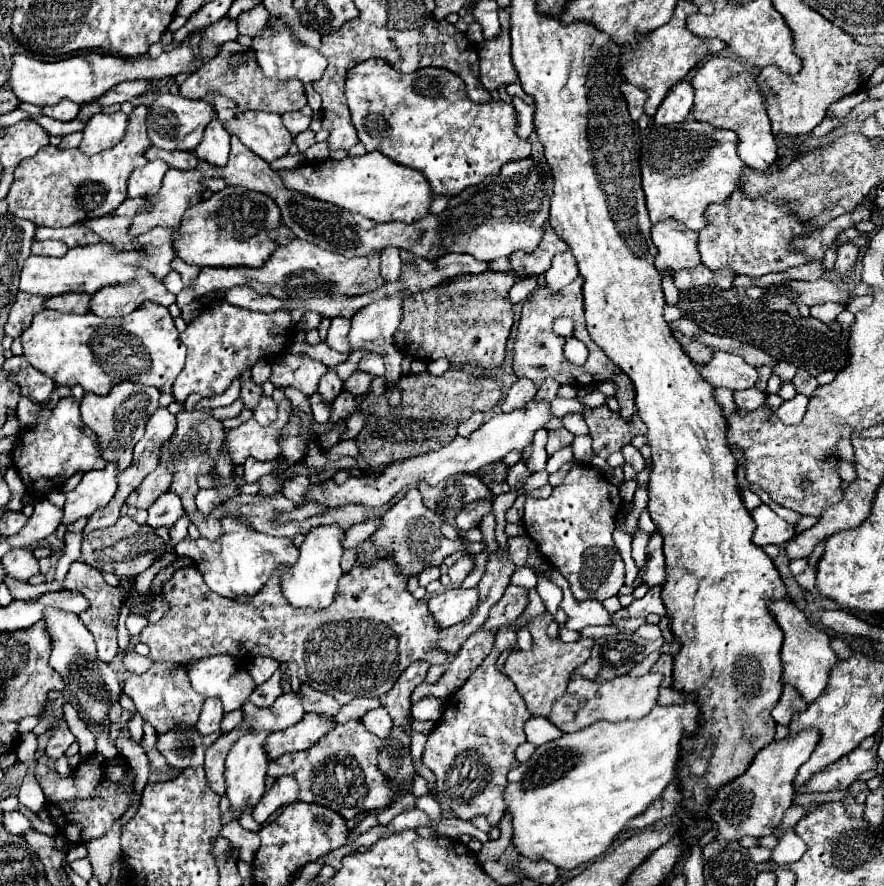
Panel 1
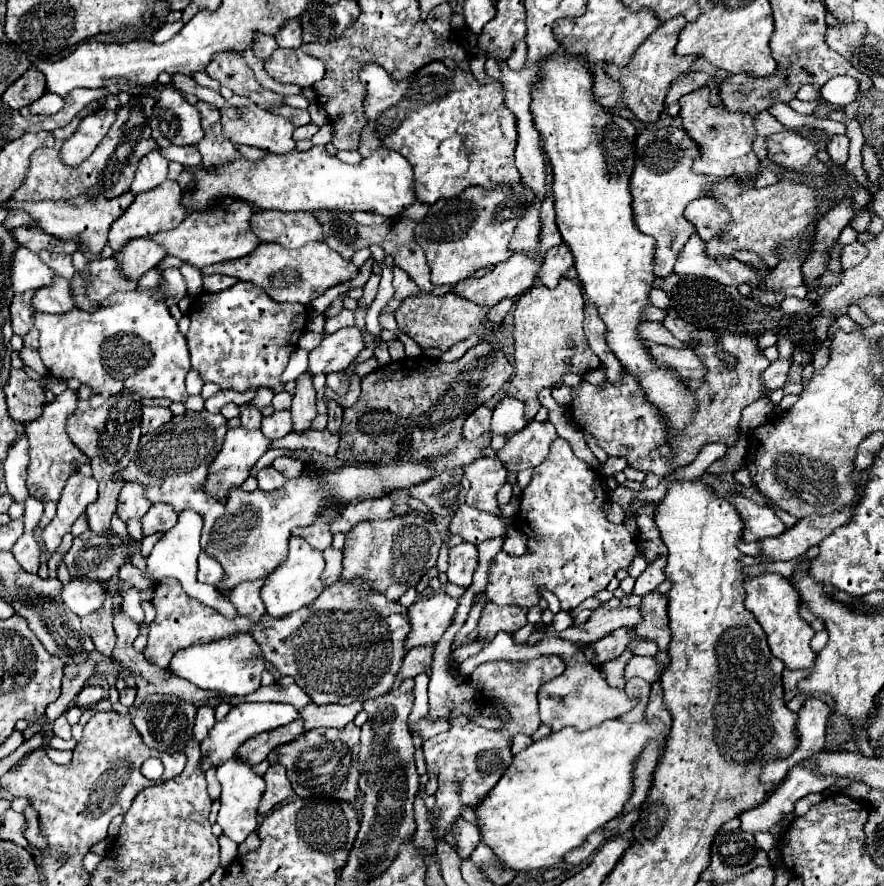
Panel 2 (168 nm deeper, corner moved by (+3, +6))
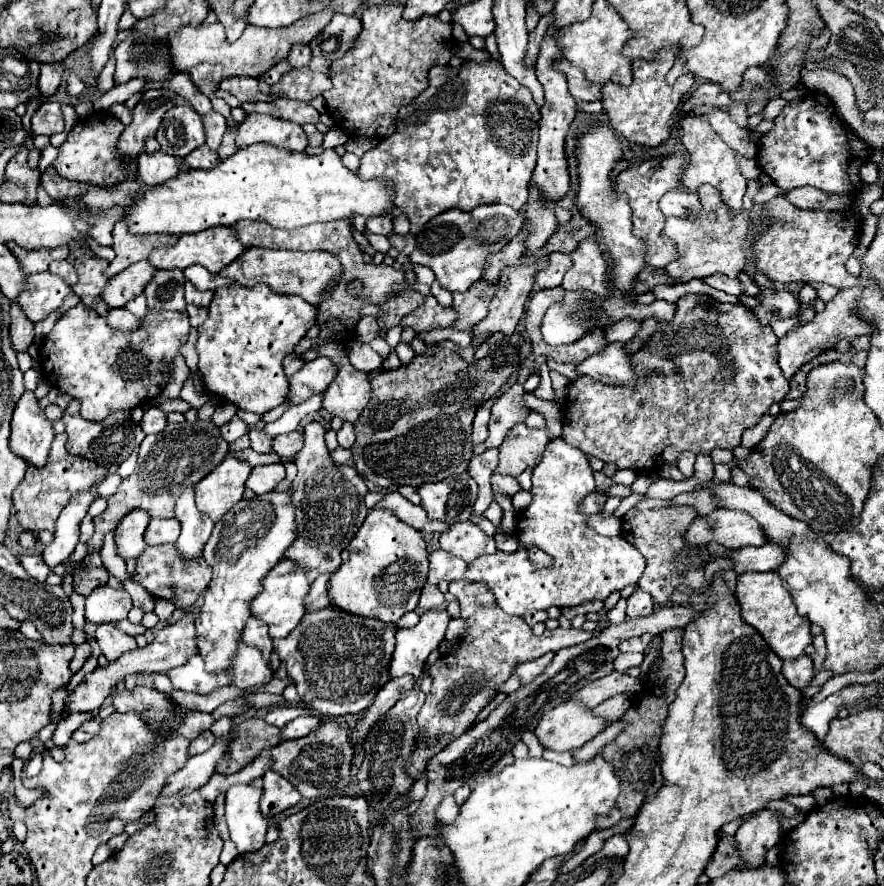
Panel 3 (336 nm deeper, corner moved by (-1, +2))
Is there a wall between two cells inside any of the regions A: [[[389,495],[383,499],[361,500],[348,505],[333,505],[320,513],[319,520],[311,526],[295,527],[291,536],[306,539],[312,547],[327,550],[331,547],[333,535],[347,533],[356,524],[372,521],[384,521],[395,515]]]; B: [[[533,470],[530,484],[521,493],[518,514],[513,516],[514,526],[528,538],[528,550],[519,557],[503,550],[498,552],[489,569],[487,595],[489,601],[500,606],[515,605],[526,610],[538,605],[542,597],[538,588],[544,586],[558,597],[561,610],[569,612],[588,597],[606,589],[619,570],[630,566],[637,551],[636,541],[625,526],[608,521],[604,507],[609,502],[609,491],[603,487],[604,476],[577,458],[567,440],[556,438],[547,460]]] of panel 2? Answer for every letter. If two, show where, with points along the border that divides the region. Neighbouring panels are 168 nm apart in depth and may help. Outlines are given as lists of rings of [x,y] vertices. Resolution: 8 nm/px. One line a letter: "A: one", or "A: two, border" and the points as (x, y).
A: two, border (343, 506), (328, 524), (328, 529), (333, 534)
B: one

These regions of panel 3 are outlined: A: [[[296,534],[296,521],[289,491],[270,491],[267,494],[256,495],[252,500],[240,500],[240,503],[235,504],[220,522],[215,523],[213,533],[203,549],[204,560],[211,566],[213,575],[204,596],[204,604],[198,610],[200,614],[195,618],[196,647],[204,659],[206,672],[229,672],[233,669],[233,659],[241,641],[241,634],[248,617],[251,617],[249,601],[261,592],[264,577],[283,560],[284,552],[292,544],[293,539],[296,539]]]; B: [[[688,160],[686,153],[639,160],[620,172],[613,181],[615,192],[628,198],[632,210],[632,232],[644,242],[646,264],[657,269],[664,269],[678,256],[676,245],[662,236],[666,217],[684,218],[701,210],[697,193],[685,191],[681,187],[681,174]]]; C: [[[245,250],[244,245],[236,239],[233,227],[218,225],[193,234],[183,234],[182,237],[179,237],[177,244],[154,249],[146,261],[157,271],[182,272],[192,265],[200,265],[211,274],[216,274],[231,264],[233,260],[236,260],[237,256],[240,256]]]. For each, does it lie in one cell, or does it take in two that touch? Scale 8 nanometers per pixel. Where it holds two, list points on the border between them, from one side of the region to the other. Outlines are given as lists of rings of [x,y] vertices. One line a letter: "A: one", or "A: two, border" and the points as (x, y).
A: one
B: two, border (681, 188), (670, 189), (658, 201), (658, 208), (665, 217)
C: one

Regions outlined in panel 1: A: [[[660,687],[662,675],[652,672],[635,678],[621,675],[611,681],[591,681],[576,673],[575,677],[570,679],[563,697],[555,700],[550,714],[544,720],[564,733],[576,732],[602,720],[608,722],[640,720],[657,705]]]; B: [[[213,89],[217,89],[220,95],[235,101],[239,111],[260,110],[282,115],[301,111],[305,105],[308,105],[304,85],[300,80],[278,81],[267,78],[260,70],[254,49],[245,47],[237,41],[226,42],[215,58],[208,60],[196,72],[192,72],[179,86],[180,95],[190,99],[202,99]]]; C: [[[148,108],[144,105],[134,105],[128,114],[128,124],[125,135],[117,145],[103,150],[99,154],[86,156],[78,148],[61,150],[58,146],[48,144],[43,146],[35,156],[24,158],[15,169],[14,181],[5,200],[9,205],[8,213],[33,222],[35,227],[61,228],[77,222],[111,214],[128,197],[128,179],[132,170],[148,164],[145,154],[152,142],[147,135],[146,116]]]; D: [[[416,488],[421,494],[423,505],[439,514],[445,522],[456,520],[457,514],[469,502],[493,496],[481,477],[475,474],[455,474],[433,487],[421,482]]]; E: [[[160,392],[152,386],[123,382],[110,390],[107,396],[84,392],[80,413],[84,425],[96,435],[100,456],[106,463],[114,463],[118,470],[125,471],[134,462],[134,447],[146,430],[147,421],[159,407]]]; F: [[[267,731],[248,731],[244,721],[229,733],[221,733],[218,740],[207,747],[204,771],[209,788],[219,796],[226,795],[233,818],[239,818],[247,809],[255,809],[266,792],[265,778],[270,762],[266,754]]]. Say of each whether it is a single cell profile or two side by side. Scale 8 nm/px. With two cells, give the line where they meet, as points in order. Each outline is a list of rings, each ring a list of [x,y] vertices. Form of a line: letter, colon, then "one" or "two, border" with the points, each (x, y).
A: one
B: one
C: one
D: one
E: one
F: two, border (247, 731), (232, 744), (225, 756), (222, 774), (225, 794)

